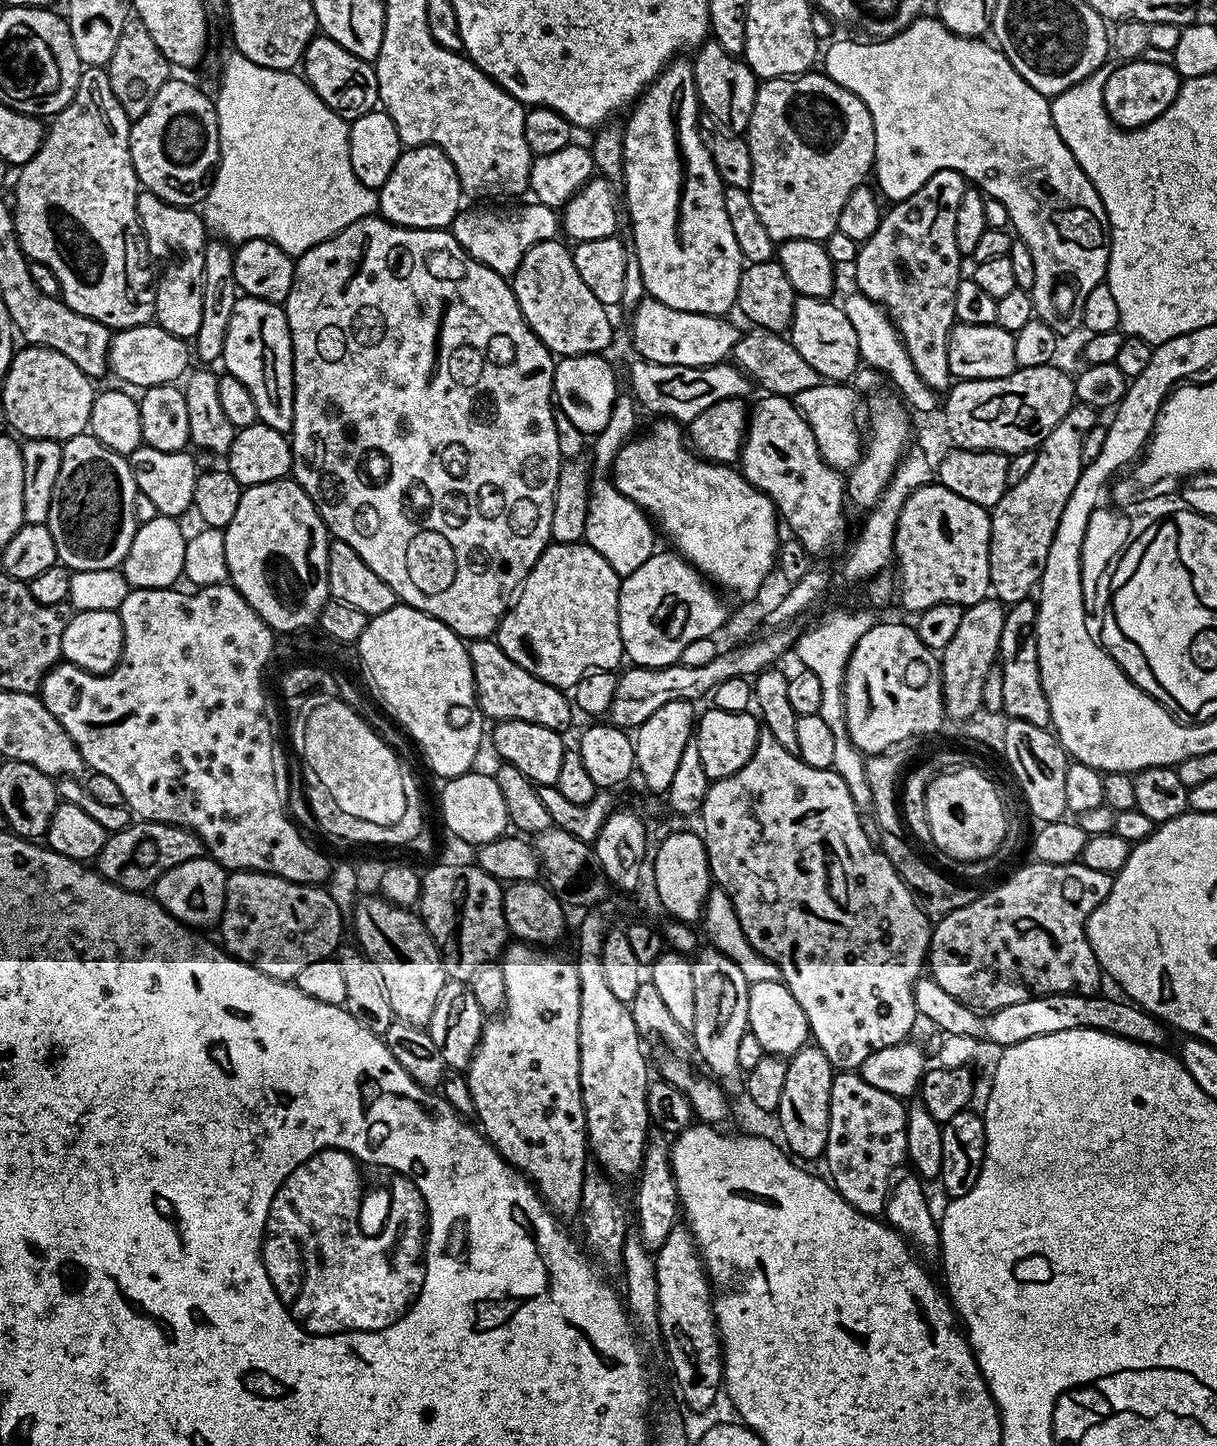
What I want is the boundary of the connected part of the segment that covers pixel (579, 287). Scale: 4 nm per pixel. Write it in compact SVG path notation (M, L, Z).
M556 238L553 240L538 241L538 243L530 246L530 248L526 250L521 264L518 266L516 272L510 276L512 293L516 295L516 305L520 308L520 312L524 315L524 320L528 323L528 327L531 328L532 333L557 357L603 353L605 351L603 348L608 348L612 344L612 320L608 317L609 309L602 302L598 302L598 298L594 298L594 294L590 294L590 286L586 286L586 282L582 282L582 277L580 277L578 270L574 266L569 245L567 243L564 243L565 245L559 244L559 242L560 240Z

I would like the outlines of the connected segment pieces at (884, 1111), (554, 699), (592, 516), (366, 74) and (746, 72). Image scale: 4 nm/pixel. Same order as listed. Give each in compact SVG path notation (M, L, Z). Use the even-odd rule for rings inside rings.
M840 1070L833 1075L830 1126L826 1134L822 1164L828 1167L826 1176L836 1193L850 1206L857 1208L863 1216L876 1218L883 1213L884 1204L888 1201L888 1189L894 1179L892 1171L908 1156L907 1128L908 1110L901 1097L886 1094L886 1090L878 1090L878 1086L870 1086L856 1070Z
M495 639L473 640L467 649L476 683L476 700L489 721L521 720L557 730L564 730L571 722L573 701L561 689L542 682L534 673L518 666L518 662L502 651Z
M617 395L610 412L609 422L601 432L594 436L590 444L592 460L590 459L588 509L586 510L583 543L598 550L598 554L602 554L602 558L606 558L606 562L610 562L610 566L622 578L638 570L638 566L642 566L642 562L650 559L658 548L657 533L654 531L654 524L648 513L643 512L630 498L626 498L626 494L619 492L610 475L616 455L623 450L624 445L637 431L635 430L636 412L638 413L638 405L631 395Z
M323 34L313 36L309 42L302 61L302 75L323 104L349 122L373 111L380 104L375 67Z
M715 38L705 39L695 49L696 60L691 61L694 82L698 90L701 109L716 119L715 127L725 134L744 134L748 131L750 114L754 114L758 77L740 56L730 54Z

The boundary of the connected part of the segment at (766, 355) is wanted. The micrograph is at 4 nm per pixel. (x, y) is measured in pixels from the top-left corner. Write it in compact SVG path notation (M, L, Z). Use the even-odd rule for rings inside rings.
M755 326L747 329L749 332L739 337L732 347L731 359L745 375L752 380L753 385L764 387L765 393L773 396L794 398L802 390L810 390L810 386L822 383L822 377L798 350L794 350L791 339L779 332L771 332Z

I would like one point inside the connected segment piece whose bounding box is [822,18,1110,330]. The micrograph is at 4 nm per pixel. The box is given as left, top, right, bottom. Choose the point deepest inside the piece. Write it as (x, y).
(937, 100)

